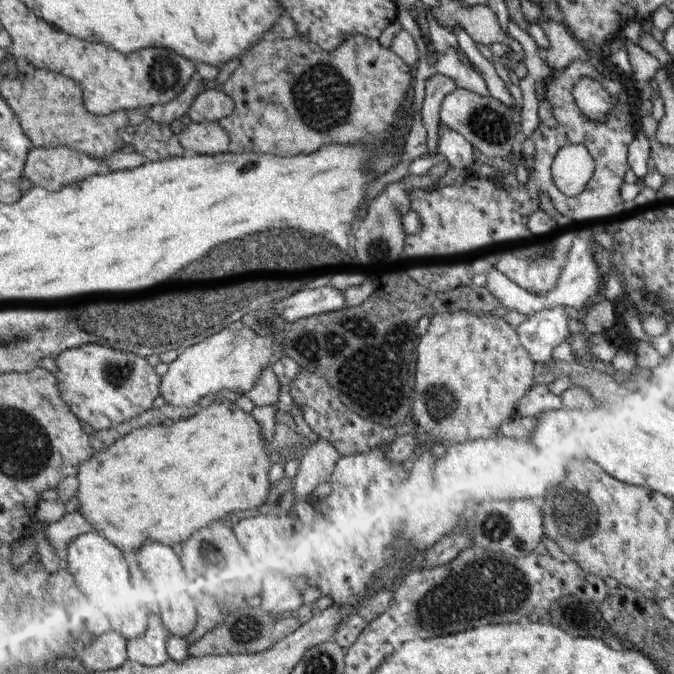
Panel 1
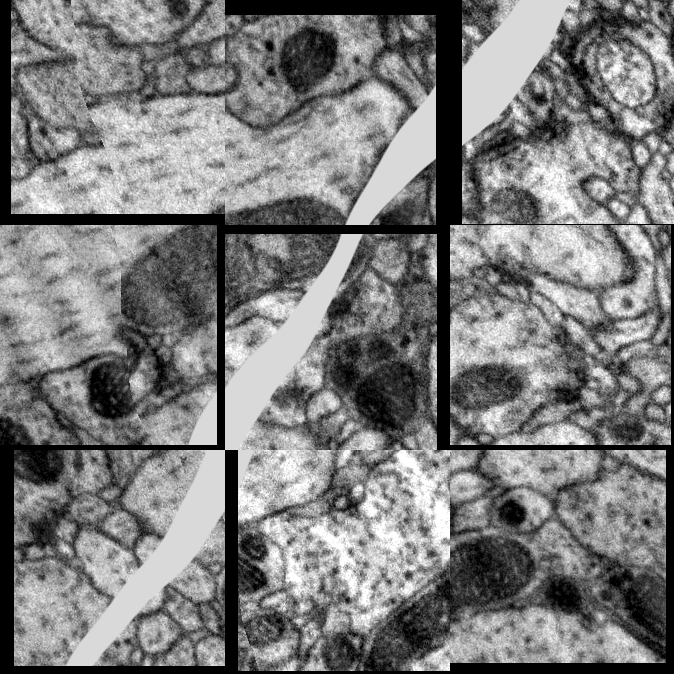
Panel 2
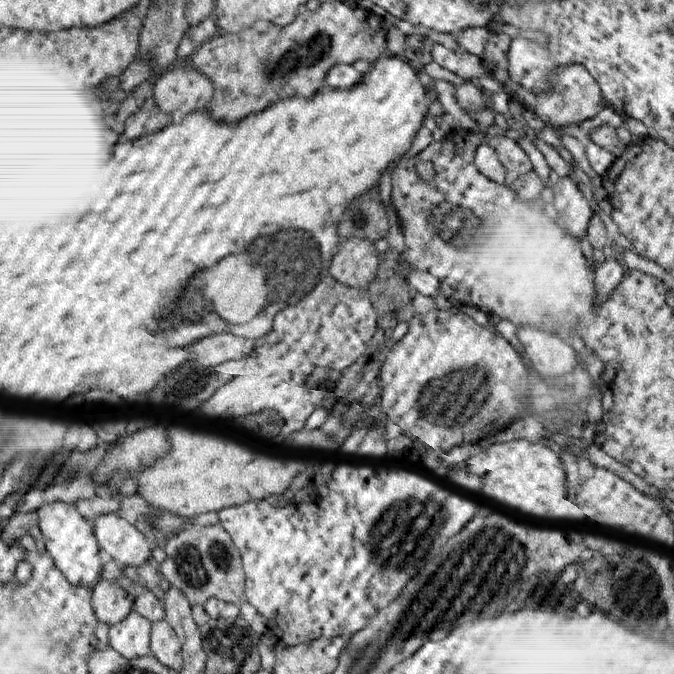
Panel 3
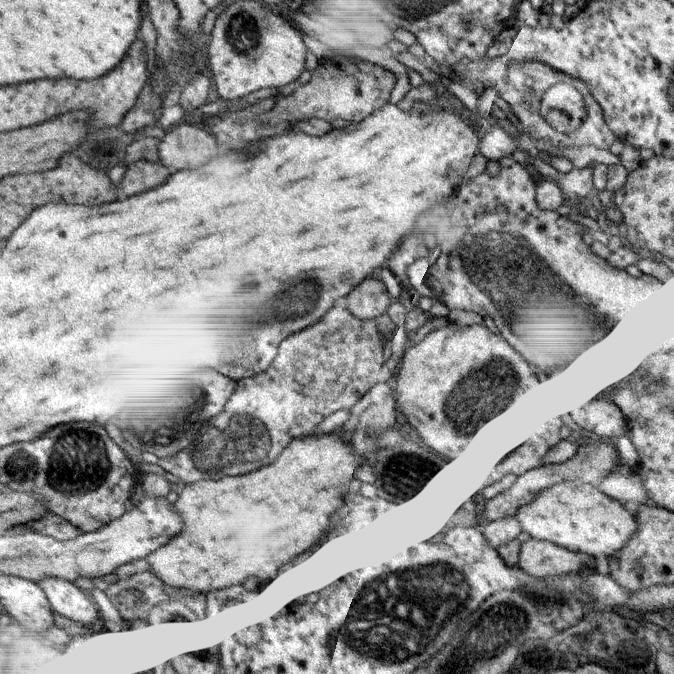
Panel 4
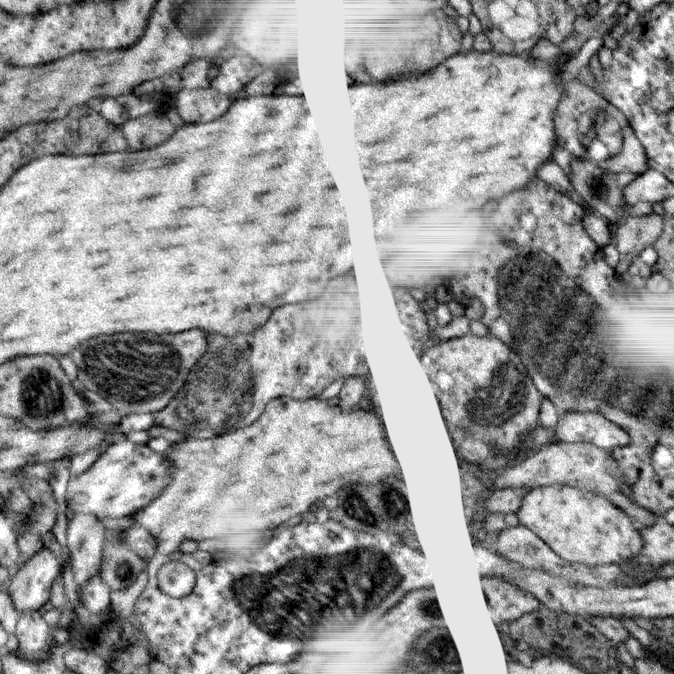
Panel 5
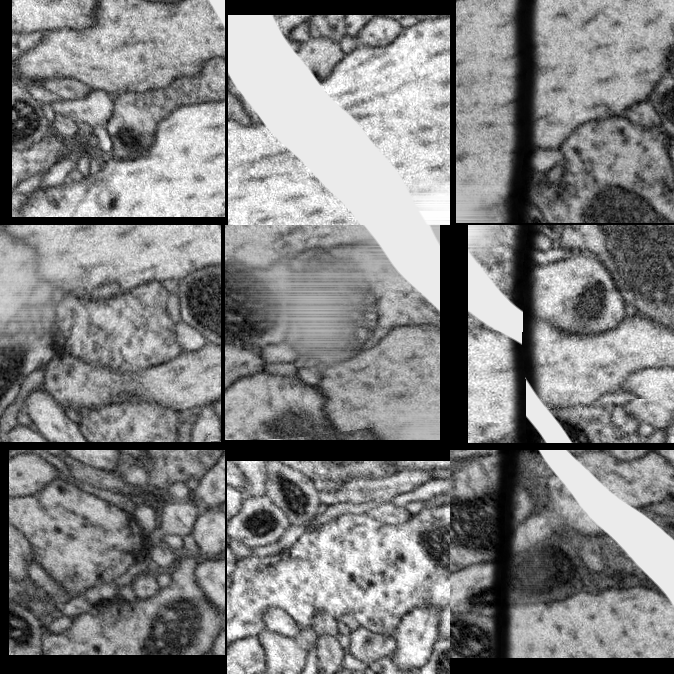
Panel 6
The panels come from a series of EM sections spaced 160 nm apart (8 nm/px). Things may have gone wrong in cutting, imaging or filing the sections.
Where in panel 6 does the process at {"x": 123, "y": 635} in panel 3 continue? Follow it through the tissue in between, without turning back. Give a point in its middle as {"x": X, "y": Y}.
{"x": 218, "y": 530}

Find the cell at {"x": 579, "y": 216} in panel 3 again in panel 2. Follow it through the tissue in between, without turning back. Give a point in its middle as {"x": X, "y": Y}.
{"x": 629, "y": 301}

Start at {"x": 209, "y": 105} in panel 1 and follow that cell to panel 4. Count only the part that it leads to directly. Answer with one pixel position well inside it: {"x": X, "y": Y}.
{"x": 186, "y": 148}

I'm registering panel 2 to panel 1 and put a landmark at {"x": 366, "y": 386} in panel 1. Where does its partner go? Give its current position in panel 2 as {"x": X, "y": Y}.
{"x": 374, "y": 400}

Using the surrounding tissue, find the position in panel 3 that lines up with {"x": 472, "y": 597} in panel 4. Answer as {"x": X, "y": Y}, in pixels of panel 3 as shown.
{"x": 473, "y": 519}

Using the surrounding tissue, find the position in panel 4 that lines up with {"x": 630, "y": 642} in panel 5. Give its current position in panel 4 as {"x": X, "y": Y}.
{"x": 672, "y": 629}

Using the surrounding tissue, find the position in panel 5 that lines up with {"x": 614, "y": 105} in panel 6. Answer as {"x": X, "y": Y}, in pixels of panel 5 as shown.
{"x": 539, "y": 183}

